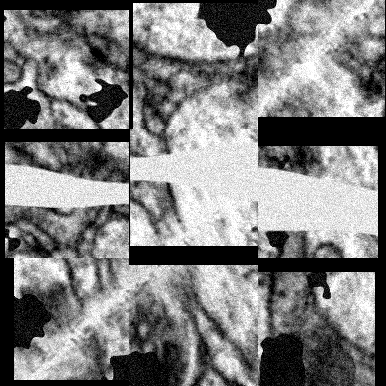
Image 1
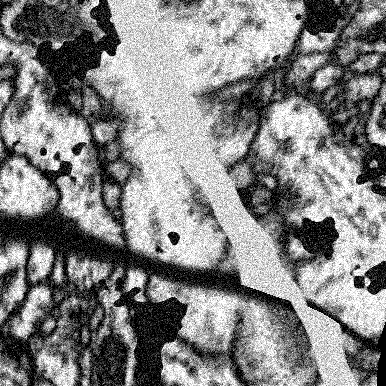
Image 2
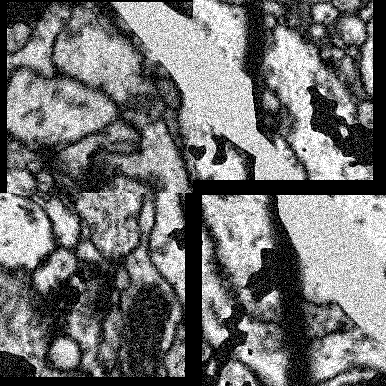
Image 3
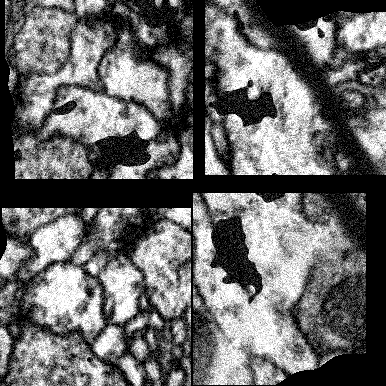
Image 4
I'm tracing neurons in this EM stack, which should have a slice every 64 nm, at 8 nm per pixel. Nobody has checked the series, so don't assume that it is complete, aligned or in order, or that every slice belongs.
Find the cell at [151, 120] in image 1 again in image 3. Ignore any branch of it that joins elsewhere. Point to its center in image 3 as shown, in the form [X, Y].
[171, 115]

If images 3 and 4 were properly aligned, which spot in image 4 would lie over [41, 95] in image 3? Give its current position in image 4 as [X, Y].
[93, 108]

